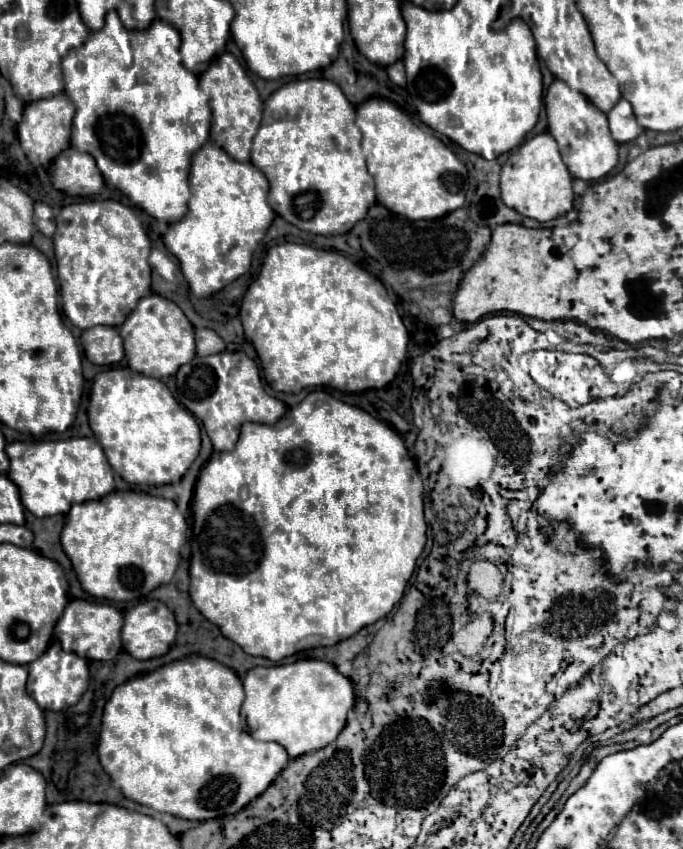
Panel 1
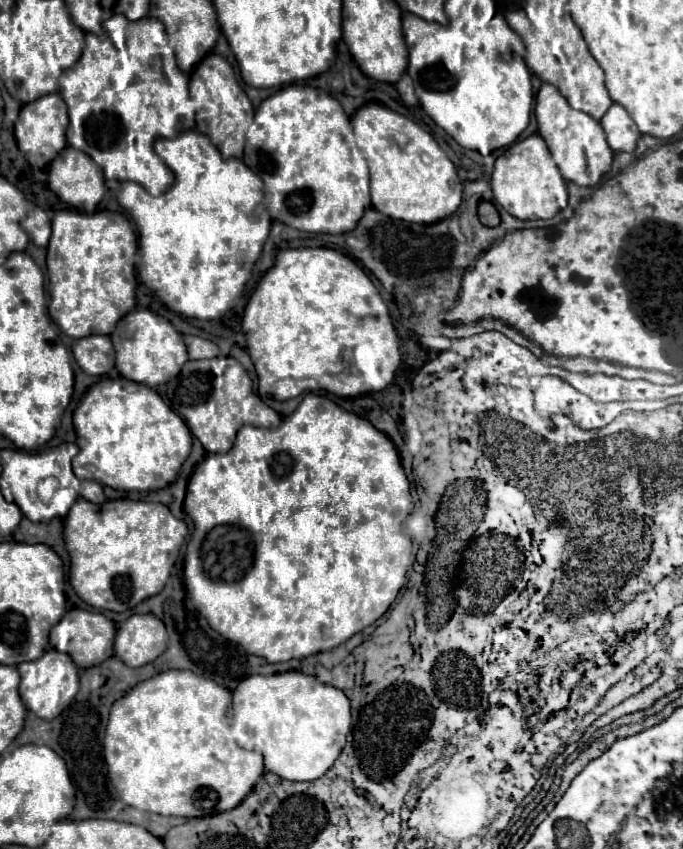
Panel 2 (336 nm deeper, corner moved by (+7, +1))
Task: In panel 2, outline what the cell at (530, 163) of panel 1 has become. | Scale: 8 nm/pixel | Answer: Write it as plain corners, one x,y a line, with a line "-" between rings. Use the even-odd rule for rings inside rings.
531,135
523,141
517,141
503,155
497,157
491,175
491,187
493,187
495,201
507,213
523,221
551,219
567,207
565,181
541,135

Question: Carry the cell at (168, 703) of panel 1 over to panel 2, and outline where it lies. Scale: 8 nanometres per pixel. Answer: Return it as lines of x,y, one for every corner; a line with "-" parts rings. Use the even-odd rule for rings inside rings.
163,671
139,685
135,685
125,697
121,697
119,701
113,703
111,707
111,715
109,715
109,723
107,723
107,731
105,731
105,761
109,767
109,779
113,783
113,787
119,793
119,799
125,805
131,805
139,811
149,811
149,813
157,813
157,815
175,815
175,817
207,817
207,815
217,815
223,811
229,811
233,807
237,807
253,789
253,785
257,783
257,779
265,773
263,767
263,755
259,755
257,751
247,751
241,749
233,737
231,737
231,727
227,721
227,711
231,707
231,691
217,685
215,681
195,675
193,671

